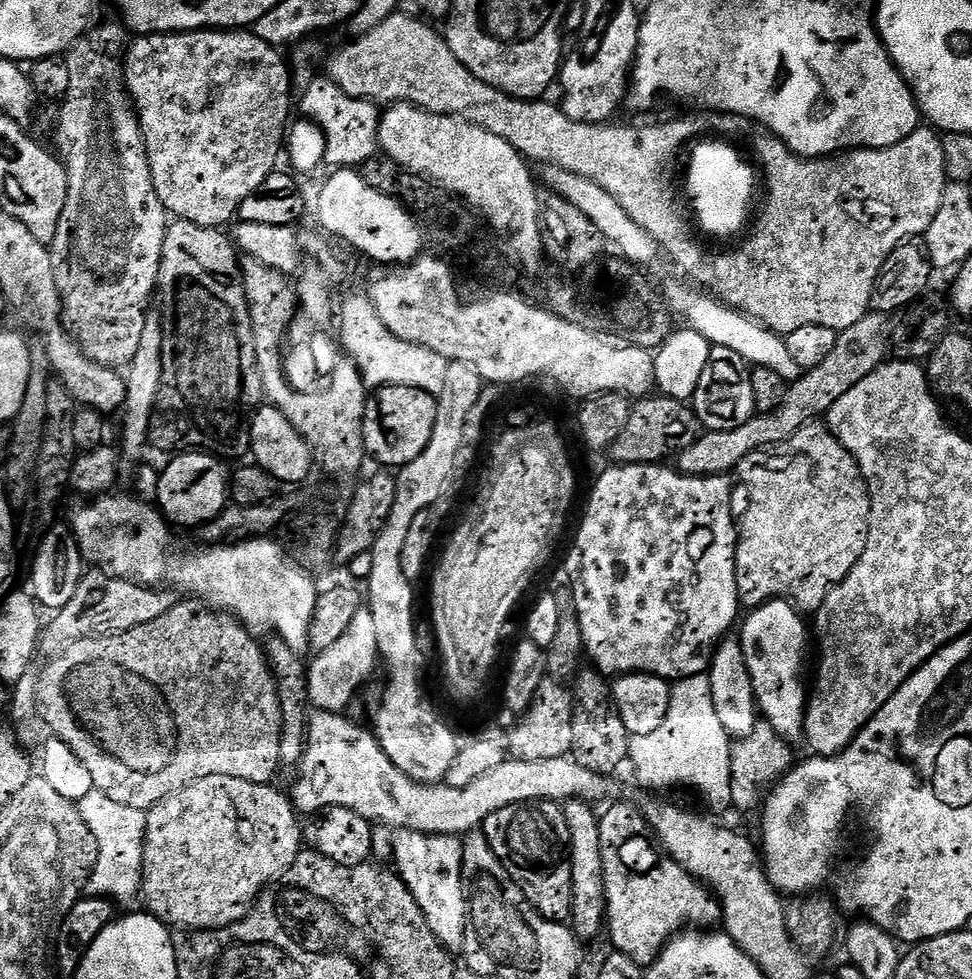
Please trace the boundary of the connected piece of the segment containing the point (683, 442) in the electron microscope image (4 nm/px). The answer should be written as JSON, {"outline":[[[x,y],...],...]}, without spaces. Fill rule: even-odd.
{"outline":[[[652,394],[647,398],[639,399],[632,409],[630,422],[626,424],[626,430],[612,443],[610,455],[611,463],[617,464],[658,464],[667,461],[667,456],[675,457],[688,448],[693,448],[702,435],[702,425],[691,403],[675,400],[663,394]]]}

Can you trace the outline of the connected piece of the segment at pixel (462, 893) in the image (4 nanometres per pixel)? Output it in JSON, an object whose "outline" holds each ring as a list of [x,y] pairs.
{"outline":[[[407,830],[401,831],[400,836],[393,842],[392,848],[396,851],[396,864],[394,863],[395,871],[404,879],[404,885],[414,894],[414,898],[418,902],[418,906],[422,910],[422,914],[428,919],[430,930],[434,930],[434,934],[439,940],[444,943],[445,948],[449,950],[457,950],[464,944],[464,939],[469,939],[470,936],[470,896],[466,891],[466,884],[464,888],[464,880],[466,881],[466,873],[464,870],[464,844],[455,836],[427,836],[424,832],[409,832]]]}

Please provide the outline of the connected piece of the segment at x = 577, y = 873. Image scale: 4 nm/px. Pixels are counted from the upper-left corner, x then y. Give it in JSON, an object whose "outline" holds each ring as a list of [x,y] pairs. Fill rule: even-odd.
{"outline":[[[569,800],[563,805],[572,839],[572,918],[575,931],[585,941],[592,940],[606,928],[608,895],[604,881],[604,850],[600,833],[600,816],[591,803]]]}

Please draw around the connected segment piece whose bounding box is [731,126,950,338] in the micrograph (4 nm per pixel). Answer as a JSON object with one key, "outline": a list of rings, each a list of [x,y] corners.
{"outline":[[[921,126],[916,129],[914,134],[902,138],[902,142],[889,148],[857,148],[845,150],[827,158],[805,158],[792,153],[786,146],[786,142],[782,142],[771,132],[767,130],[756,131],[760,132],[756,132],[752,136],[752,152],[756,155],[757,160],[755,163],[760,168],[764,167],[763,183],[772,180],[772,200],[776,200],[776,204],[772,204],[772,208],[780,208],[780,204],[784,204],[784,212],[788,212],[788,244],[784,244],[784,252],[776,252],[776,244],[772,244],[772,260],[768,260],[768,256],[764,256],[764,264],[760,264],[760,268],[756,268],[756,272],[752,272],[752,276],[740,276],[740,296],[732,296],[731,307],[743,310],[769,331],[784,338],[802,326],[830,326],[838,334],[844,332],[850,326],[854,326],[854,322],[869,315],[872,308],[872,295],[876,289],[876,280],[880,277],[880,271],[883,270],[888,255],[898,245],[923,237],[928,231],[930,222],[934,222],[934,214],[938,214],[938,210],[942,206],[944,189],[948,187],[950,181],[948,172],[944,169],[944,141],[941,133],[931,127]]]}

